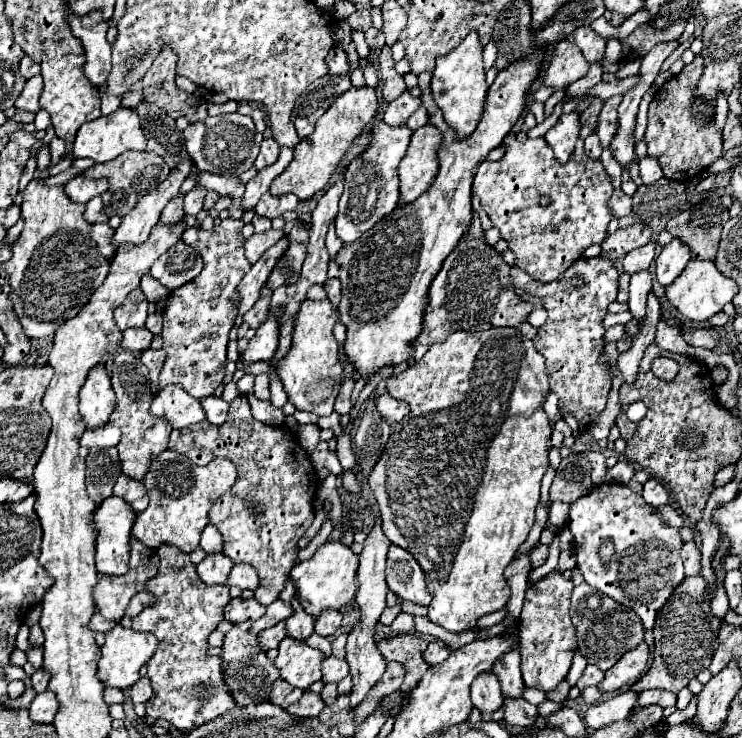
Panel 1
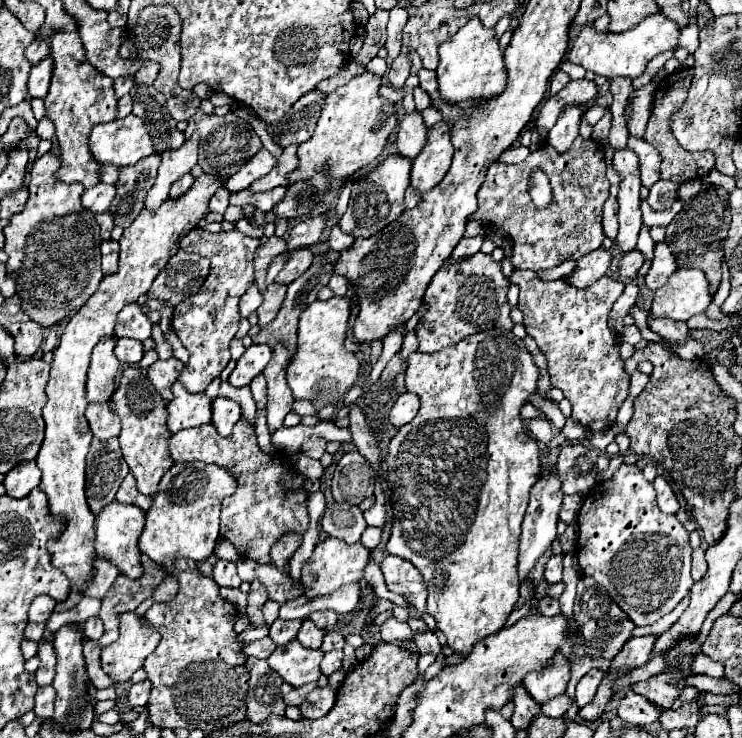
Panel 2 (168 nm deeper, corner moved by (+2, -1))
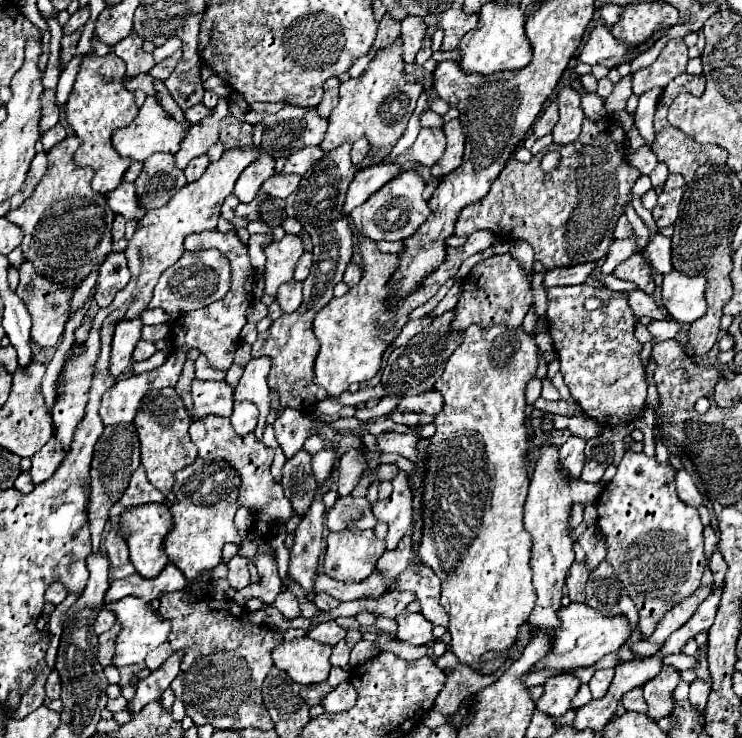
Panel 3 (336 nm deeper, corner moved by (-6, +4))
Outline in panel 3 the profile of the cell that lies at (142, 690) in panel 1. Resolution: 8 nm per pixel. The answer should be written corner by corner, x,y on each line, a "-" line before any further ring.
168,661
164,663
164,667
160,667
158,671
152,671
146,679
138,681
136,685
136,695
132,699
132,703
128,705
134,713
140,711
140,707
144,707
150,701
160,699
160,695
168,689
168,685
172,683
172,679
178,675
178,663

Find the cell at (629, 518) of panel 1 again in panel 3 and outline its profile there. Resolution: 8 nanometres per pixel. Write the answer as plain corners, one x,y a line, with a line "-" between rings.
626,451
622,457
618,471
610,483
606,483
602,495
596,501
598,509
598,529
606,539
606,557
622,581
626,593
634,601
638,613
640,613
640,631
642,639
646,639
656,623
664,617
666,611
670,611
674,605
678,605
682,599
692,595
700,587
700,579
706,567
706,555
704,555
704,539
702,539
702,523
696,507
688,507
680,503
676,495
674,485
674,473
676,469
672,465
660,465
654,457
646,457
644,453
632,453

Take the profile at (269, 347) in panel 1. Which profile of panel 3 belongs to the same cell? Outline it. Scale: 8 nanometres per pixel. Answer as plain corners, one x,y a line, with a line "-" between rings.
254,357
244,365
244,373
236,385
234,391
234,399
236,401
252,401
258,411
260,411
260,419
258,419
258,429
256,435
260,439
262,427
266,423
266,415
268,415
268,405
270,405
270,389
266,383
266,377
270,373
270,357

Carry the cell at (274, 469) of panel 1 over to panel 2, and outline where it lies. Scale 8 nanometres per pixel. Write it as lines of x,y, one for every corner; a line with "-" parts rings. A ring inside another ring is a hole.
240,420
230,436
220,436
214,424
204,424
198,428
188,428
176,432
170,438
170,456
176,462
202,461
207,464
220,464
228,468
236,476
236,494
228,496
222,502
220,516
220,536
230,540
242,558
258,560
262,564
270,562
272,544
286,532
304,534
308,528
308,512
306,512
306,492
298,488
302,484
302,476
294,474
284,462
282,454
268,456
260,450
254,434
254,426
-
282,480
294,482
294,490
286,492

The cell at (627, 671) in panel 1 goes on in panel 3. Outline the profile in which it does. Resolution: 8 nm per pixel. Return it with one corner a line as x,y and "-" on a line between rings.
698,587
692,597
686,597
682,603
674,605
662,617
662,621
656,625
656,631
648,637
648,643
664,643
670,637
672,631
676,631
678,627
682,627
692,617
692,613
696,611
696,607
708,597
710,591
712,591
712,587

